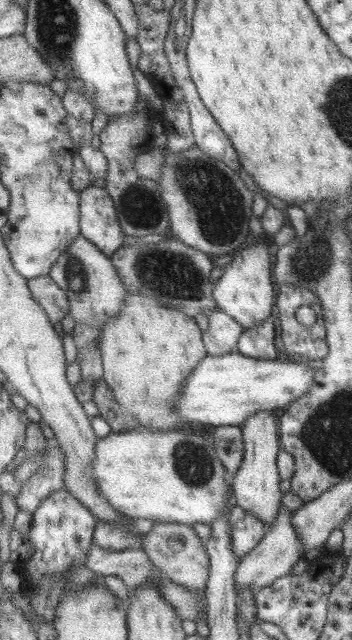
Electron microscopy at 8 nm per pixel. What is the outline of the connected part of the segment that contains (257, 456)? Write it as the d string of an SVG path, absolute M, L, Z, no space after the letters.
M274 411L259 412L249 418L241 428L245 449L240 469L230 483L235 504L246 513L260 519L266 527L272 527L276 523L281 499L284 496L280 489L282 478L278 471L278 453L282 449L280 449L279 426L276 423Z

